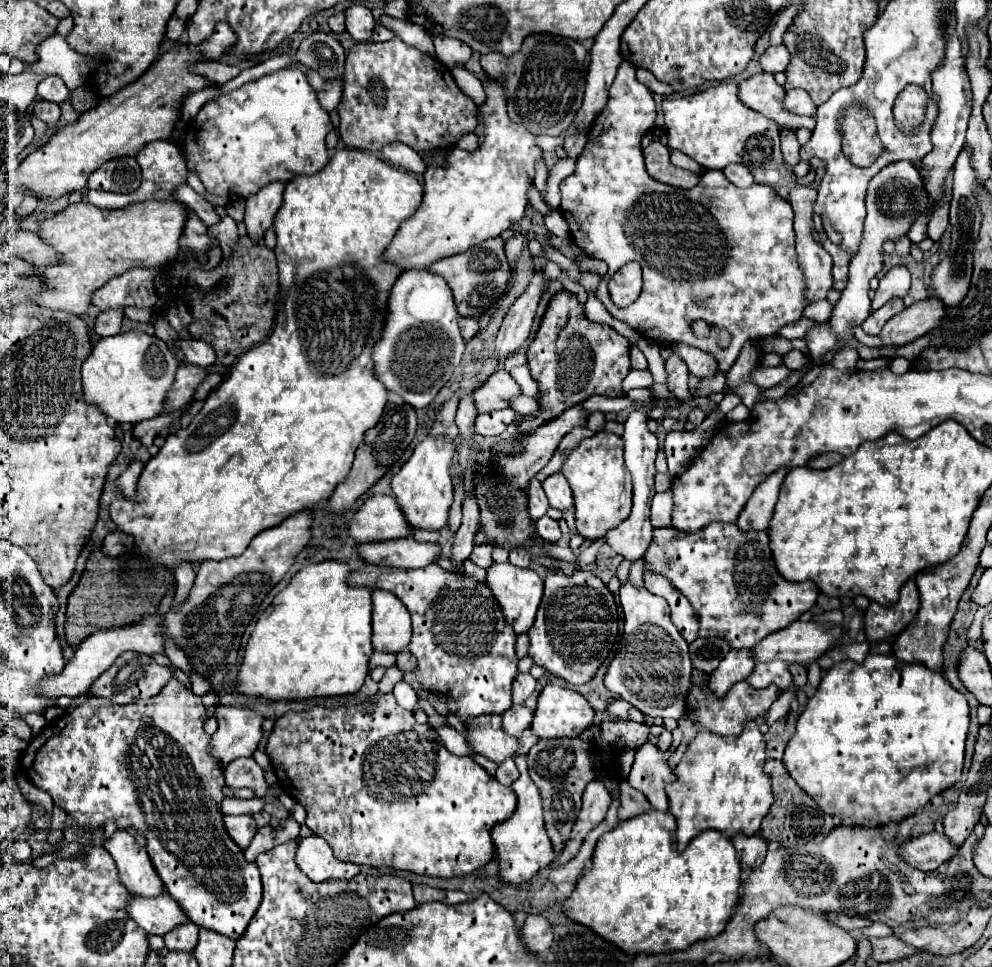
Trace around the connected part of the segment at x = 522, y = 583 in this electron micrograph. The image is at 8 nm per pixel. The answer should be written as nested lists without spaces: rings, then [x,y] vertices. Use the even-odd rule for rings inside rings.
[[[496,562],[496,564],[492,564],[488,568],[486,584],[492,588],[492,594],[500,602],[506,620],[514,626],[514,632],[516,634],[528,632],[532,622],[534,622],[534,616],[536,616],[536,610],[540,606],[540,600],[542,600],[542,592],[544,592],[542,578],[532,568],[518,568],[514,564],[510,564],[510,562],[502,562],[502,564]]]

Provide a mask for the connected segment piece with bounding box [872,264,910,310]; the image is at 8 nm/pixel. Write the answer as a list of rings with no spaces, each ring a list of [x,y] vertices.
[[[898,264],[894,268],[890,268],[882,278],[880,278],[880,286],[876,290],[876,298],[872,300],[872,310],[880,308],[882,304],[886,304],[888,298],[904,298],[910,290],[910,272],[904,264]]]

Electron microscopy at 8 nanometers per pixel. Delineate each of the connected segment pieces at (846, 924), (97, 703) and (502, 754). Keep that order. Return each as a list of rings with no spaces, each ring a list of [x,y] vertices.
[[[834,914],[834,916],[830,916],[830,920],[832,920],[832,918],[834,918],[834,922],[838,922],[844,930],[866,928],[866,926],[872,924],[872,920],[868,920],[868,918],[856,918],[856,916],[842,916],[842,918],[838,918],[838,916]]]
[[[176,678],[160,694],[122,706],[90,694],[84,704],[68,708],[66,716],[50,722],[28,742],[20,766],[34,786],[46,790],[54,804],[86,832],[100,830],[108,820],[130,818],[132,830],[146,836],[148,856],[168,894],[180,904],[188,920],[236,940],[244,934],[244,928],[258,910],[262,882],[256,864],[244,858],[244,852],[226,832],[220,810],[224,800],[224,772],[210,754],[212,738],[204,732],[204,714],[206,708],[200,696],[186,690]]]
[[[482,716],[480,720],[472,720],[468,726],[468,738],[474,746],[474,750],[488,760],[500,764],[506,758],[514,758],[518,754],[520,742],[518,738],[510,736],[502,728],[502,716]]]

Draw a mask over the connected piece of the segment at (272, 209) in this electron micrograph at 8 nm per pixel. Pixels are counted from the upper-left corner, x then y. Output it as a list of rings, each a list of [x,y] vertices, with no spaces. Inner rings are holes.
[[[272,182],[262,186],[256,194],[246,198],[246,230],[250,236],[264,236],[266,228],[274,222],[278,208],[282,206],[286,182]]]

